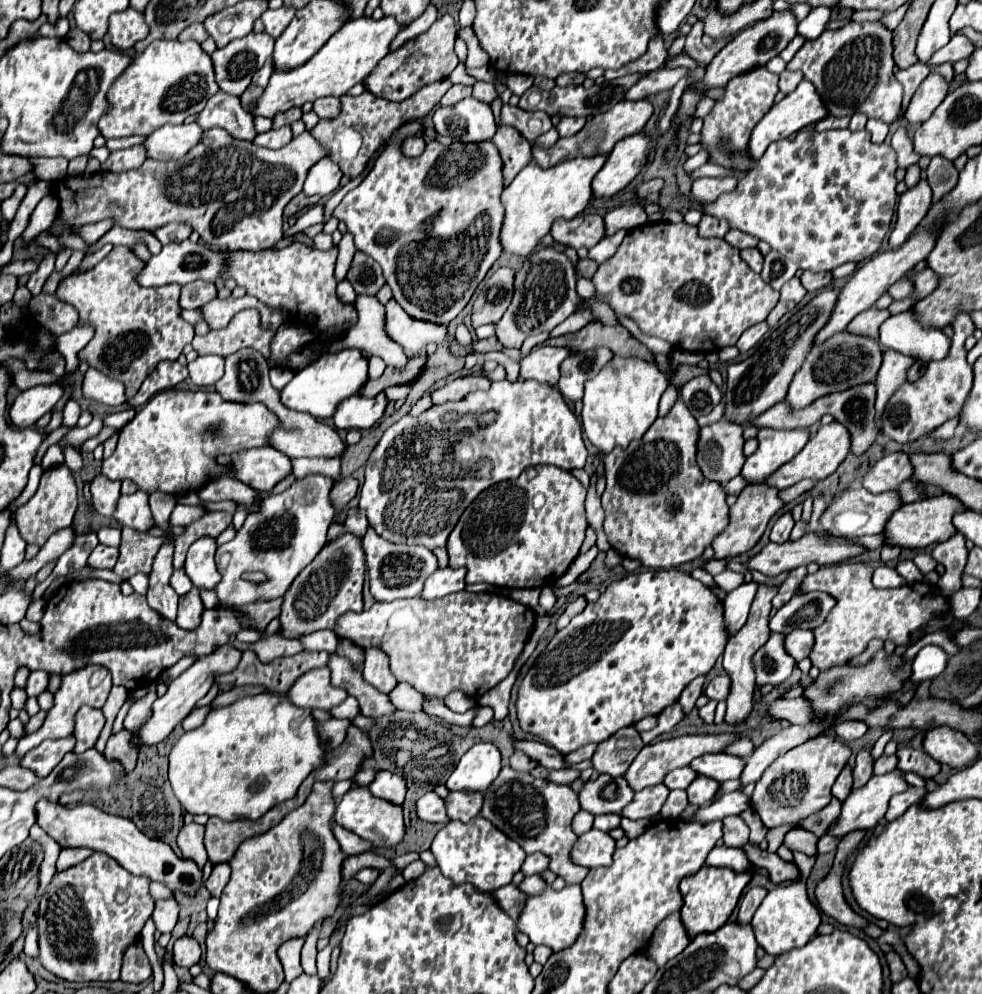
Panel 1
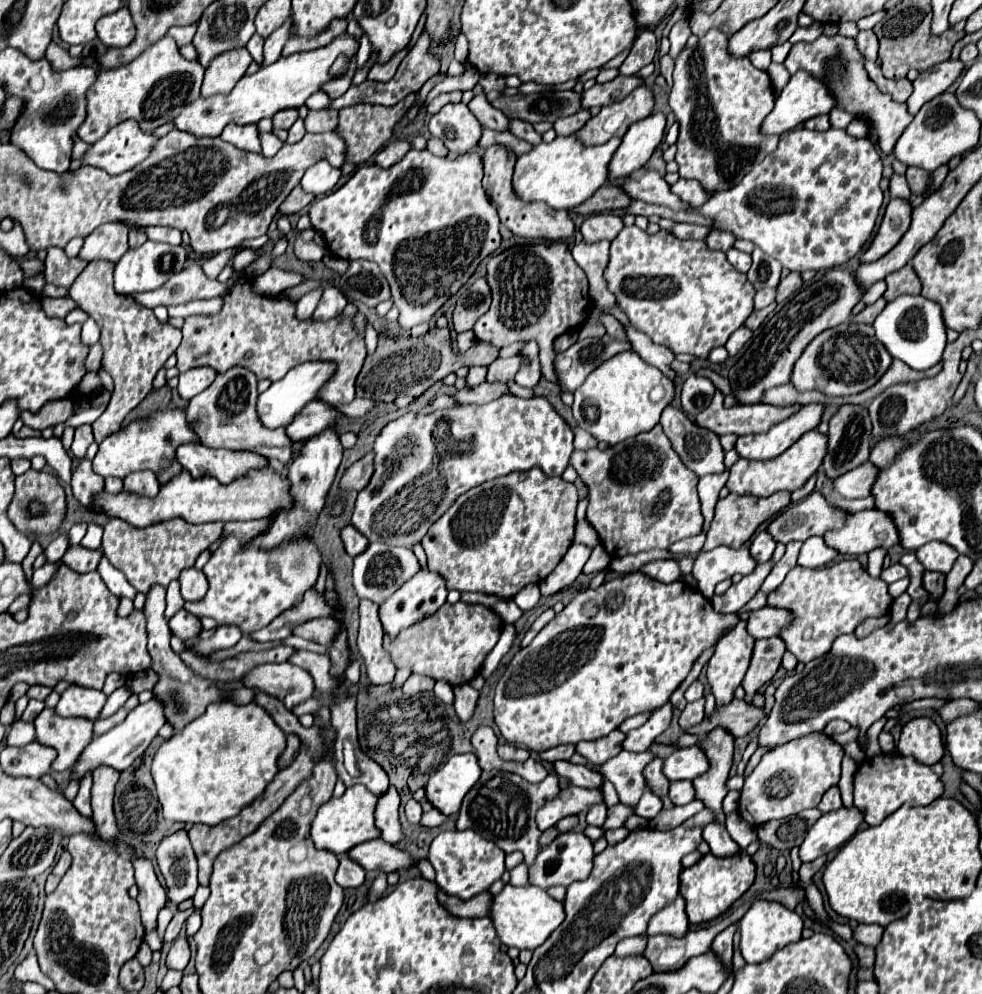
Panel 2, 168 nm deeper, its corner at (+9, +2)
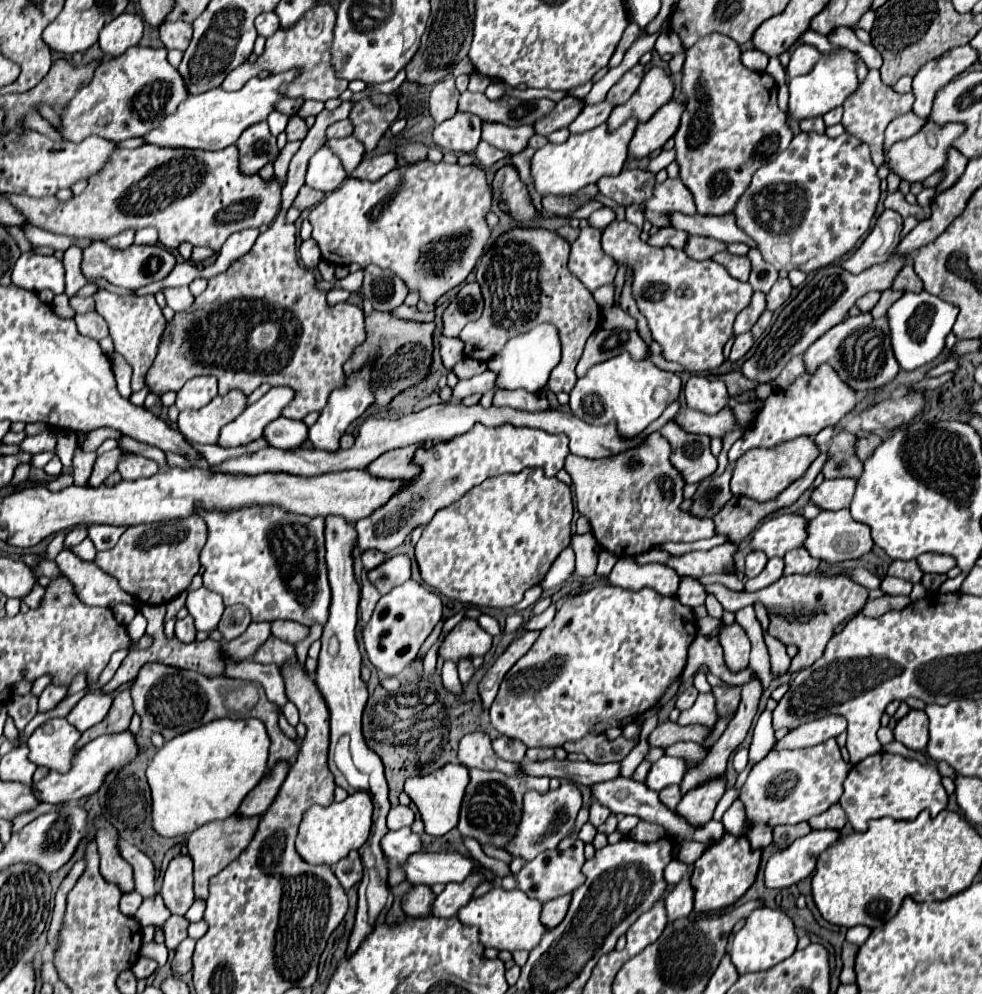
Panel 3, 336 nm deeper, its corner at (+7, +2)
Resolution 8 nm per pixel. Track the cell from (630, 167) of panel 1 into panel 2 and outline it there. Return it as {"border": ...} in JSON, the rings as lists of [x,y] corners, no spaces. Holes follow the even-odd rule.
{"border":[[[653,113],[647,119],[641,119],[629,127],[623,137],[623,143],[619,145],[609,163],[611,181],[629,177],[633,171],[641,169],[649,161],[655,147],[663,139],[665,123],[667,119],[663,113]]]}

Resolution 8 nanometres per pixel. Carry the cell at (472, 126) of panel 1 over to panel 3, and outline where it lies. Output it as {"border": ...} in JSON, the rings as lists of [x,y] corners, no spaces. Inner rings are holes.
{"border":[[[457,111],[433,129],[433,141],[445,151],[471,153],[481,141],[481,119],[473,113]]]}

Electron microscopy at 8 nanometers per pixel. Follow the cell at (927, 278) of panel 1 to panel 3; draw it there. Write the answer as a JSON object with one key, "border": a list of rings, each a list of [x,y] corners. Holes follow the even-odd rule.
{"border":[[[909,257],[903,265],[903,269],[897,273],[897,277],[893,279],[893,285],[891,285],[893,291],[923,291],[923,283],[921,279],[917,277],[917,273],[913,271],[913,259]]]}

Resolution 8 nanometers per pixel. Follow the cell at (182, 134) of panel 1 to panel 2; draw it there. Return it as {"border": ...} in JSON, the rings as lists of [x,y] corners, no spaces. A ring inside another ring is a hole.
{"border":[[[125,121],[89,145],[81,157],[81,165],[103,169],[109,175],[121,175],[141,163],[155,143],[155,135],[141,131],[135,121]]]}

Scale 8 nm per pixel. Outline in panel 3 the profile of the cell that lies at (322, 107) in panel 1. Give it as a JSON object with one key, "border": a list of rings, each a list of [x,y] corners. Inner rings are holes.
{"border":[[[343,119],[343,121],[337,121],[337,123],[333,123],[333,125],[327,127],[327,137],[329,139],[331,137],[347,137],[347,135],[351,135],[351,131],[353,131],[351,121]]]}

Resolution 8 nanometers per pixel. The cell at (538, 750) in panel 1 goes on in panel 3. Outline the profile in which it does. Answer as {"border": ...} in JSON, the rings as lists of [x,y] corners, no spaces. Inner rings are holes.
{"border":[[[619,777],[619,779],[611,779],[611,781],[605,781],[605,783],[595,783],[591,785],[591,795],[595,801],[599,801],[601,805],[605,805],[607,809],[611,809],[611,813],[623,813],[623,815],[637,815],[641,817],[643,821],[649,821],[649,823],[657,823],[661,827],[665,827],[665,831],[669,835],[673,835],[675,839],[695,839],[703,845],[713,845],[717,843],[723,835],[725,835],[725,829],[723,829],[723,823],[721,821],[707,821],[705,825],[701,827],[695,827],[691,823],[687,823],[687,819],[683,815],[677,815],[677,811],[665,807],[661,801],[659,801],[659,793],[645,787],[645,783],[639,783],[635,779],[625,779],[625,777]]]}

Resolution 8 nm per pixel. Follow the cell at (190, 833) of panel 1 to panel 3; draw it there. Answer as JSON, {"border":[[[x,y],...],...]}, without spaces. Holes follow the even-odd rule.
{"border":[[[185,853],[175,855],[165,871],[161,897],[165,907],[175,915],[185,915],[195,901],[193,891],[193,859]]]}

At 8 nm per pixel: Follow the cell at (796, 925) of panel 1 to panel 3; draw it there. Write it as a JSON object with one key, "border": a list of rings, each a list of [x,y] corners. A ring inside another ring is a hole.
{"border":[[[761,907],[761,909],[755,909],[747,917],[745,927],[735,935],[735,939],[729,947],[729,953],[731,953],[731,959],[735,961],[739,975],[743,975],[743,973],[749,973],[749,971],[771,969],[773,965],[791,957],[795,947],[797,947],[797,933],[795,933],[793,919],[787,913],[783,913],[781,909]]]}

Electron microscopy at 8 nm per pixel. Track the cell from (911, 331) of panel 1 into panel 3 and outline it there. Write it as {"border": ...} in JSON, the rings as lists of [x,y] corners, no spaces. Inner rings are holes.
{"border":[[[903,293],[899,301],[893,303],[887,311],[889,319],[889,331],[891,331],[891,345],[897,363],[905,371],[913,371],[917,367],[923,367],[931,363],[935,357],[939,357],[945,349],[945,337],[951,333],[951,327],[957,317],[957,307],[927,293]]]}

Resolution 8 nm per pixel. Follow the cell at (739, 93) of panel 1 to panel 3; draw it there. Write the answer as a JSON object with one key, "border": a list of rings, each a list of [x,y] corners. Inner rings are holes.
{"border":[[[711,33],[699,43],[685,51],[681,91],[687,97],[685,111],[681,115],[681,125],[675,139],[677,163],[681,167],[681,181],[695,197],[699,213],[707,215],[725,215],[731,213],[739,195],[751,183],[751,175],[763,165],[775,159],[793,139],[793,133],[787,125],[787,115],[777,107],[777,85],[775,79],[767,73],[751,71],[741,63],[739,45],[721,33]]]}

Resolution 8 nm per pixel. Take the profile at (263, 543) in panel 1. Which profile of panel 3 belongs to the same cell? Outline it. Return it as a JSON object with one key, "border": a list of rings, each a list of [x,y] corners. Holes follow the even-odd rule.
{"border":[[[359,371],[359,375],[347,377],[347,385],[333,391],[331,399],[327,401],[325,409],[321,411],[317,423],[309,429],[309,443],[313,445],[313,449],[319,451],[327,451],[327,453],[335,453],[339,451],[339,439],[341,435],[347,431],[347,427],[373,403],[371,399],[371,387],[369,387],[369,371]]]}

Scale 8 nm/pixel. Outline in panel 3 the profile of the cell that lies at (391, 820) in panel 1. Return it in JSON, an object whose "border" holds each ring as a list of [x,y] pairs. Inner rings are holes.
{"border":[[[357,791],[349,795],[341,803],[331,803],[329,807],[315,805],[311,807],[299,825],[299,835],[297,835],[297,851],[299,855],[311,863],[311,865],[335,865],[339,859],[343,859],[349,851],[363,847],[363,843],[369,837],[371,831],[371,795],[365,791]]]}

